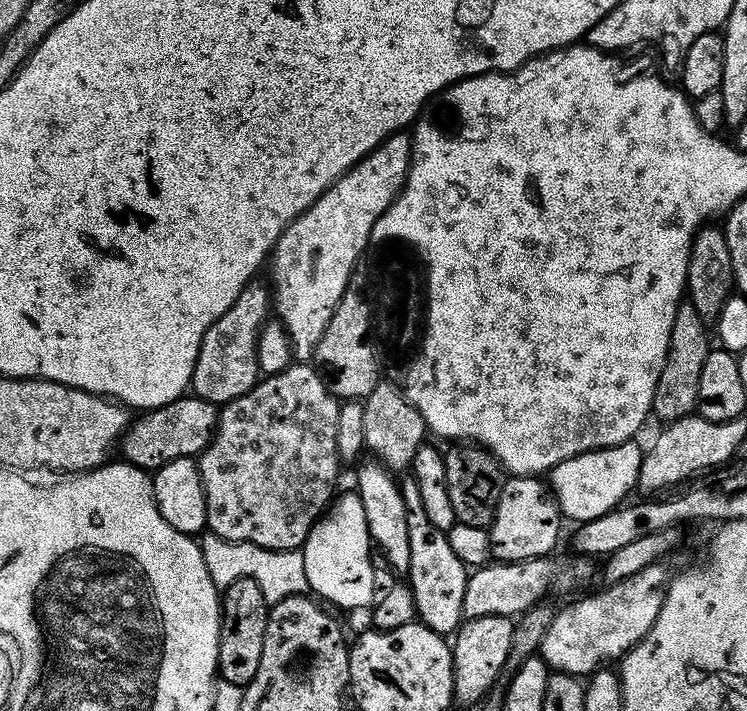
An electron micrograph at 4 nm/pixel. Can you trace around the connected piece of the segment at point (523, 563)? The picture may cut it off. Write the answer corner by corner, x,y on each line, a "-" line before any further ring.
579,554
569,555
569,560
555,560
555,555
537,556
534,560
509,560
489,562
477,567
468,577
464,599
464,620
506,616
515,618
545,599
547,592
568,592
584,584
592,576
593,561

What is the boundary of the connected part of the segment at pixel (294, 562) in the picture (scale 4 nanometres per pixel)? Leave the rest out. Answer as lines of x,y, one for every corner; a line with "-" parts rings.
209,532
201,535
199,546
203,552
203,561
206,562
211,581
221,590
226,589
240,577
250,577
260,586
265,600
271,606
284,597
303,595
309,589
304,553
299,549
271,551
269,548
253,544
238,544
224,540

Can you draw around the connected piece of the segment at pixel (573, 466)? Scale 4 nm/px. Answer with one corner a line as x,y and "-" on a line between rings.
631,439
621,444
615,444
613,448
595,448
592,452
583,452
577,456
566,458
551,468
550,487
552,495
556,497
556,505
560,507
561,513
567,519
569,516
570,519
576,520
575,522
583,522
598,518
602,514
606,514
611,508
617,507
627,497
624,495
636,488
638,470
644,457
642,448
639,448
636,443
635,439

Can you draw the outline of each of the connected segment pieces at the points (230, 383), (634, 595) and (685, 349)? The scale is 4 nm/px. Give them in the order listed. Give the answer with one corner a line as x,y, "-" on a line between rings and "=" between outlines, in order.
267,283
247,284
242,294
234,298
230,310
226,310
222,318
218,318
208,327
192,371
190,388
195,395
201,396
211,404
223,406
246,394
256,385
262,376
256,353
258,334
260,327
269,319
273,304
=
657,562
638,570
638,574
630,574
630,578
622,578
617,584
604,586
601,592
593,596
584,596
573,604
568,604
557,611
554,622
550,622
550,630
546,630
546,638
542,638
538,652
543,656
549,669
558,672
569,672
572,676
587,677
597,668
607,665
608,660
619,661
633,646
643,640
654,626
658,614
662,610
664,589
668,587
670,572
664,569
663,563
=
681,302
676,307
674,314
674,326
670,330
670,346
666,350
666,362
658,374
658,386
654,386
654,398
652,399
651,415
657,416
660,422
671,422
680,420
684,416
693,415
696,412
696,403
698,402
698,378
702,378
702,365
706,363
706,358
710,351
708,344
708,328
705,317
694,310
690,302

